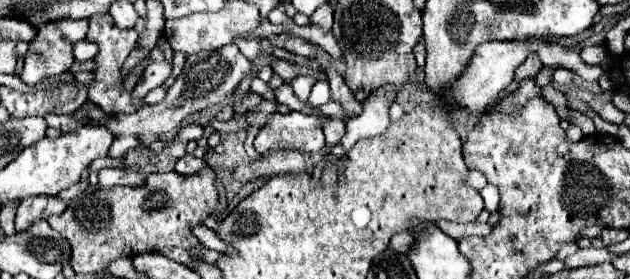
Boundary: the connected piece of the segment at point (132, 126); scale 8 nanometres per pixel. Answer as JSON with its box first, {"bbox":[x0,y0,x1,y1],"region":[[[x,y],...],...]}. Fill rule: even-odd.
{"bbox":[105,44,251,138],"region":[[[235,44],[223,46],[219,50],[191,54],[191,56],[187,56],[183,72],[179,74],[175,84],[169,88],[167,98],[163,102],[159,102],[155,106],[147,106],[141,112],[137,112],[135,116],[125,116],[125,114],[111,116],[105,122],[105,126],[107,126],[107,130],[111,130],[113,136],[129,134],[129,136],[139,138],[143,132],[153,132],[159,136],[167,134],[173,128],[177,128],[187,116],[193,116],[213,104],[225,102],[235,92],[239,82],[245,78],[249,68],[251,68],[251,62],[239,52],[239,48]]]}

